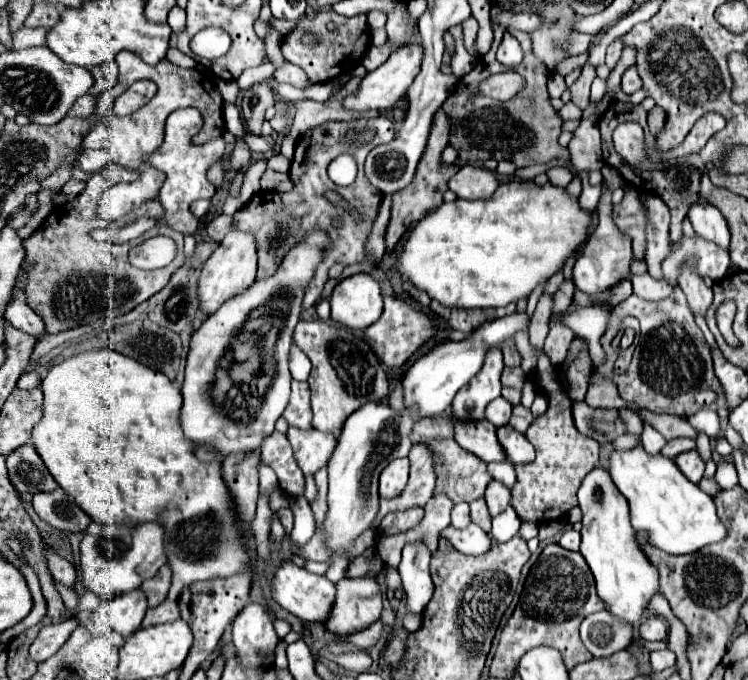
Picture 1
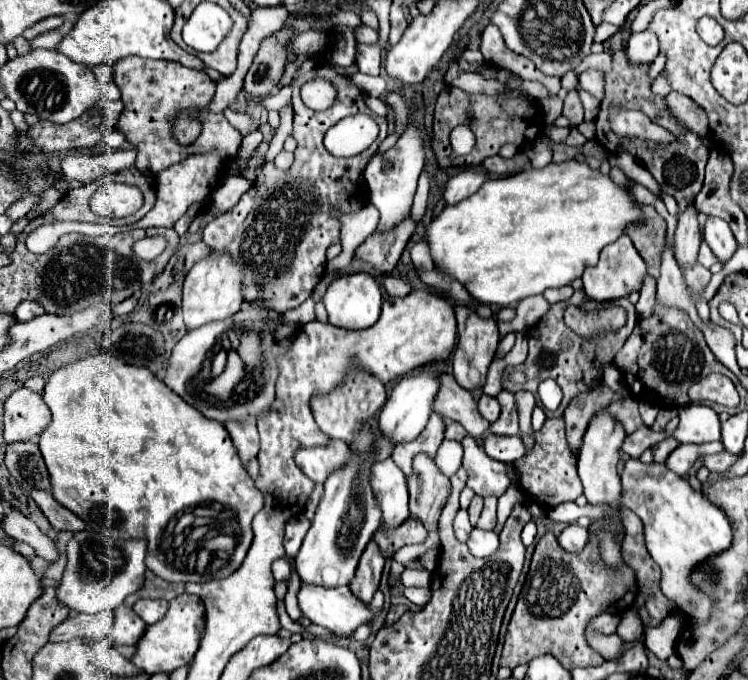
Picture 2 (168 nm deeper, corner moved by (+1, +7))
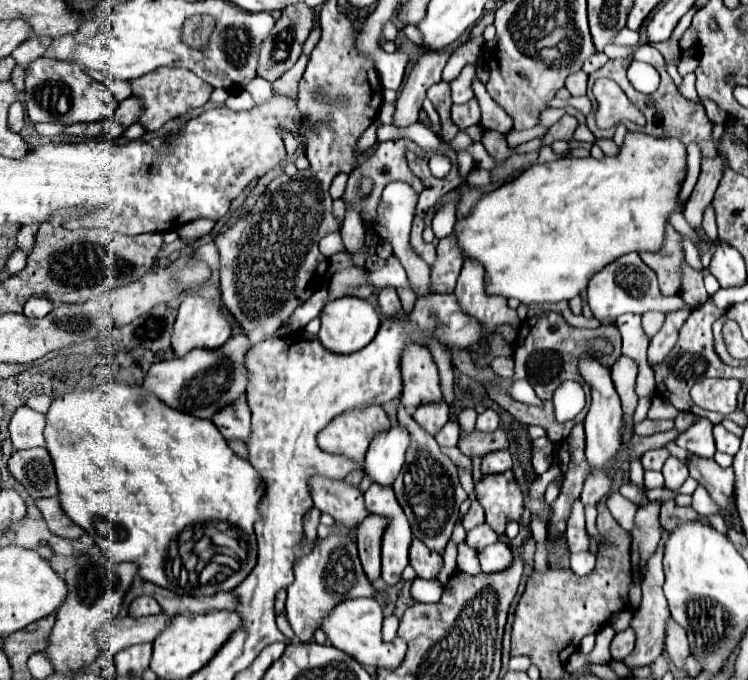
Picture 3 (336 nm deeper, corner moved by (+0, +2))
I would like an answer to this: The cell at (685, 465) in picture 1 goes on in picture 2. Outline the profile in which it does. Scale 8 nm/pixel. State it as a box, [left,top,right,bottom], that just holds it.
[667,441,725,476]

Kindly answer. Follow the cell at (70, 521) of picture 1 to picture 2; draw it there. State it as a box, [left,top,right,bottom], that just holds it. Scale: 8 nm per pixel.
[31,490,85,532]

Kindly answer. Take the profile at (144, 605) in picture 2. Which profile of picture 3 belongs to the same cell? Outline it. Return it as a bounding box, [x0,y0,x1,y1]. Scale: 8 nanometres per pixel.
[128,597,162,617]

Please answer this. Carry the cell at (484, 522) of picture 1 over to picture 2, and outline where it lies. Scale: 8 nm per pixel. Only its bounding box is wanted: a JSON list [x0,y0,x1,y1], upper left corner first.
[469,496,483,526]

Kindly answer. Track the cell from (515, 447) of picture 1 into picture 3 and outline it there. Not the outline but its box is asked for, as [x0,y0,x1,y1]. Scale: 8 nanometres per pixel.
[480,451,514,475]

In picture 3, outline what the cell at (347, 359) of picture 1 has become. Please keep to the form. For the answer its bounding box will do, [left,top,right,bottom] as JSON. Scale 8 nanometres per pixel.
[318,407,390,463]

